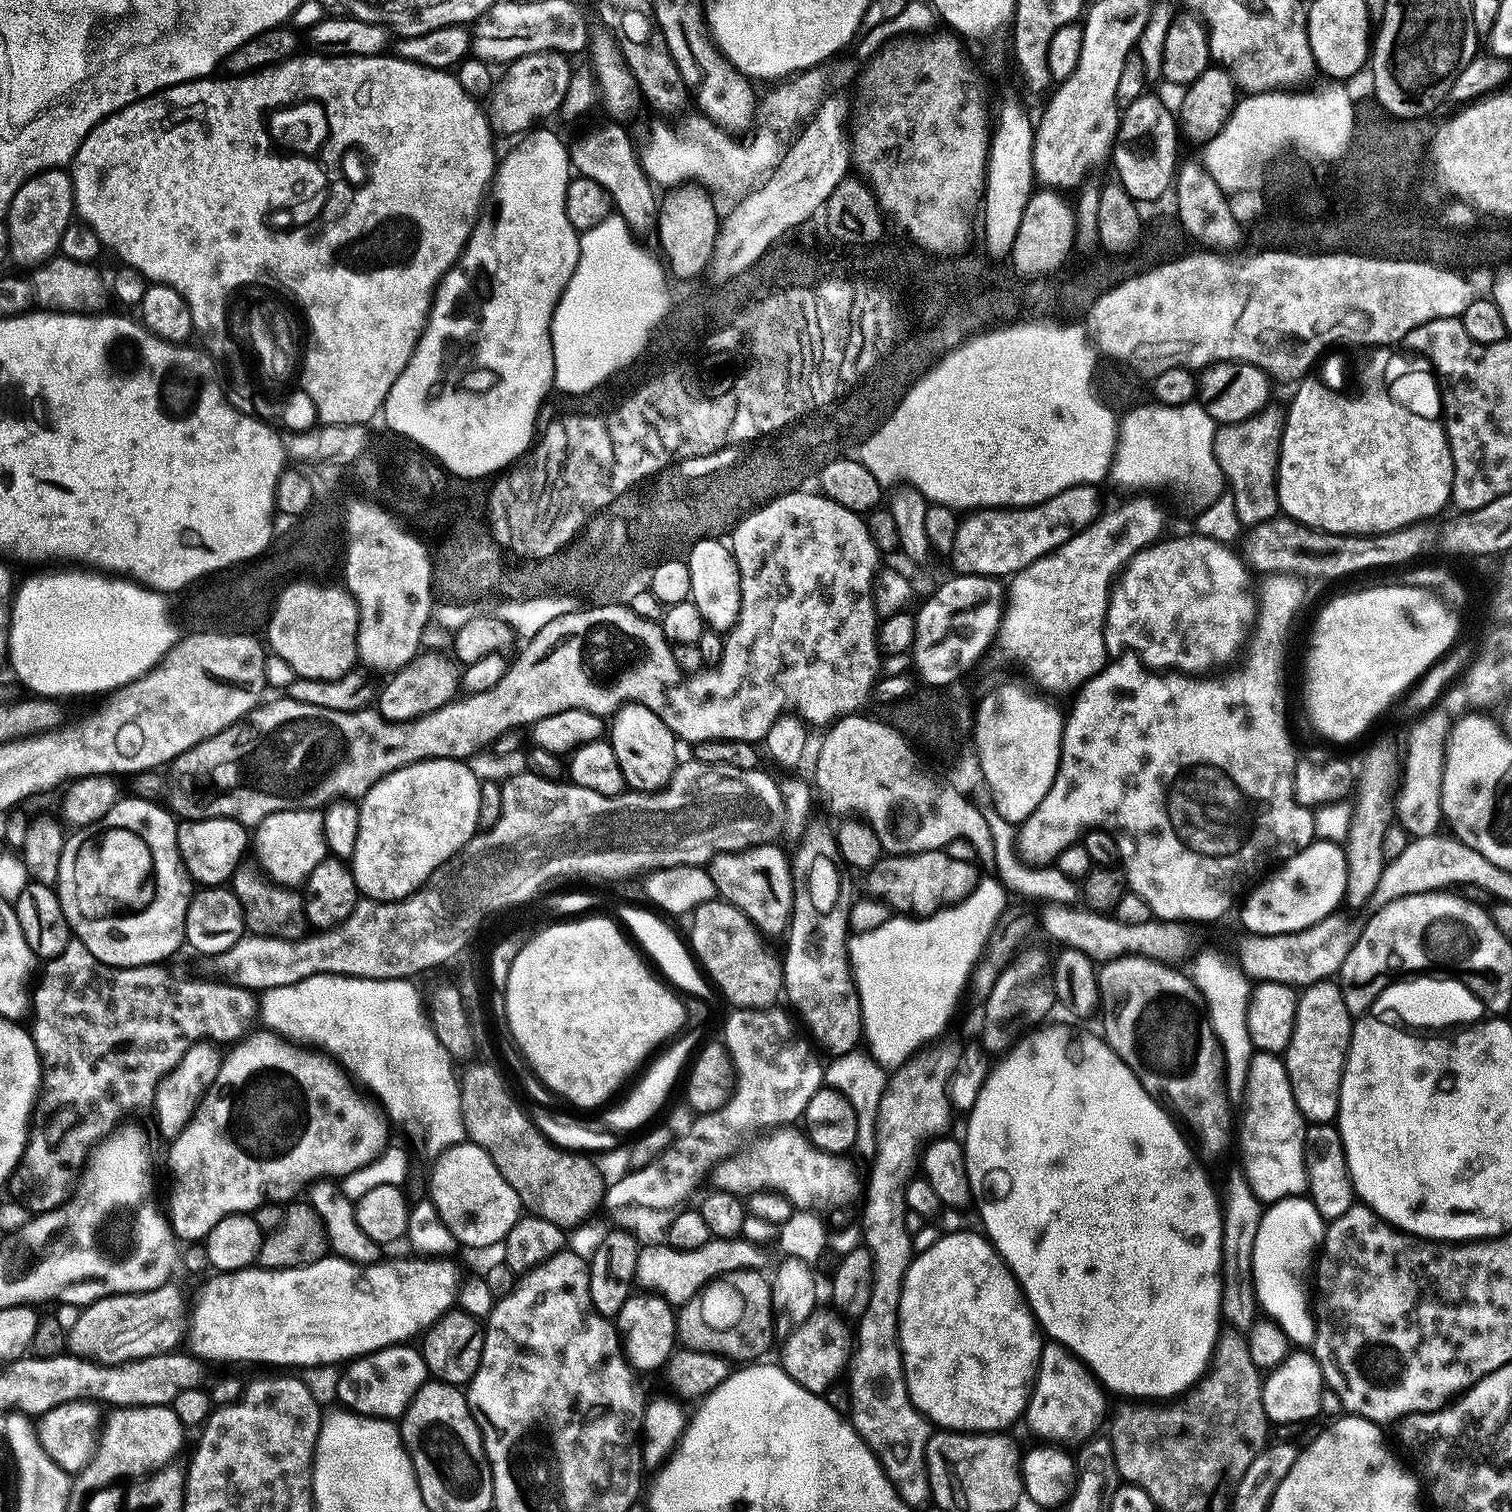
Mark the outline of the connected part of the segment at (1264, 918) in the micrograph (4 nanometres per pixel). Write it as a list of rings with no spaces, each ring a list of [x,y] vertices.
[[[1313,840],[1310,846],[1294,853],[1289,860],[1269,871],[1243,897],[1244,905],[1240,908],[1243,931],[1253,936],[1273,936],[1309,928],[1314,922],[1333,915],[1339,909],[1336,907],[1345,903],[1347,877],[1343,847],[1329,840]]]

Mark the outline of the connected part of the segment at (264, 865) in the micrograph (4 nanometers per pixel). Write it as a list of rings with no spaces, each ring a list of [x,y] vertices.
[[[301,806],[282,810],[262,818],[260,824],[255,825],[254,835],[250,840],[251,847],[256,848],[256,860],[260,863],[259,871],[263,873],[268,880],[279,886],[300,886],[307,880],[314,866],[322,862],[329,855],[328,843],[324,837],[324,814],[312,806]]]

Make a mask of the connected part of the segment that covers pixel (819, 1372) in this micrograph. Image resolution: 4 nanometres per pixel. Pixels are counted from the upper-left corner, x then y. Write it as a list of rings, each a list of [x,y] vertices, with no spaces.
[[[820,1306],[812,1311],[801,1324],[797,1324],[791,1329],[792,1333],[785,1338],[784,1349],[781,1350],[778,1360],[784,1372],[790,1374],[790,1378],[794,1378],[794,1382],[798,1382],[798,1386],[802,1386],[811,1392],[824,1394],[839,1381],[836,1379],[843,1372],[845,1375],[854,1351],[854,1332],[851,1327],[848,1329],[846,1321],[848,1320],[839,1311],[831,1312],[830,1309]]]

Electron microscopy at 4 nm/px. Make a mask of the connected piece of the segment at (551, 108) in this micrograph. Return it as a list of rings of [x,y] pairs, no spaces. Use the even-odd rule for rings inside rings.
[[[539,52],[513,60],[503,69],[504,77],[495,81],[486,100],[488,125],[497,137],[519,137],[539,125],[536,123],[546,119],[551,112],[561,111],[566,86],[573,73],[573,69],[568,68],[564,60],[567,59],[558,52]]]

